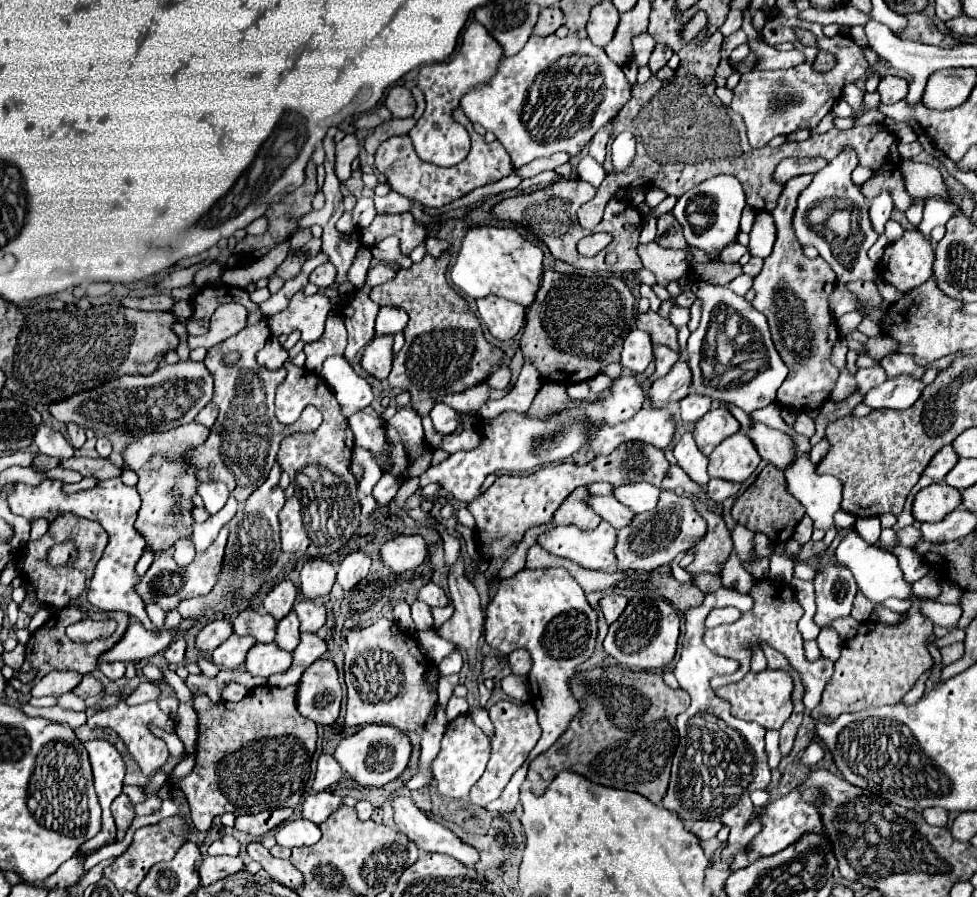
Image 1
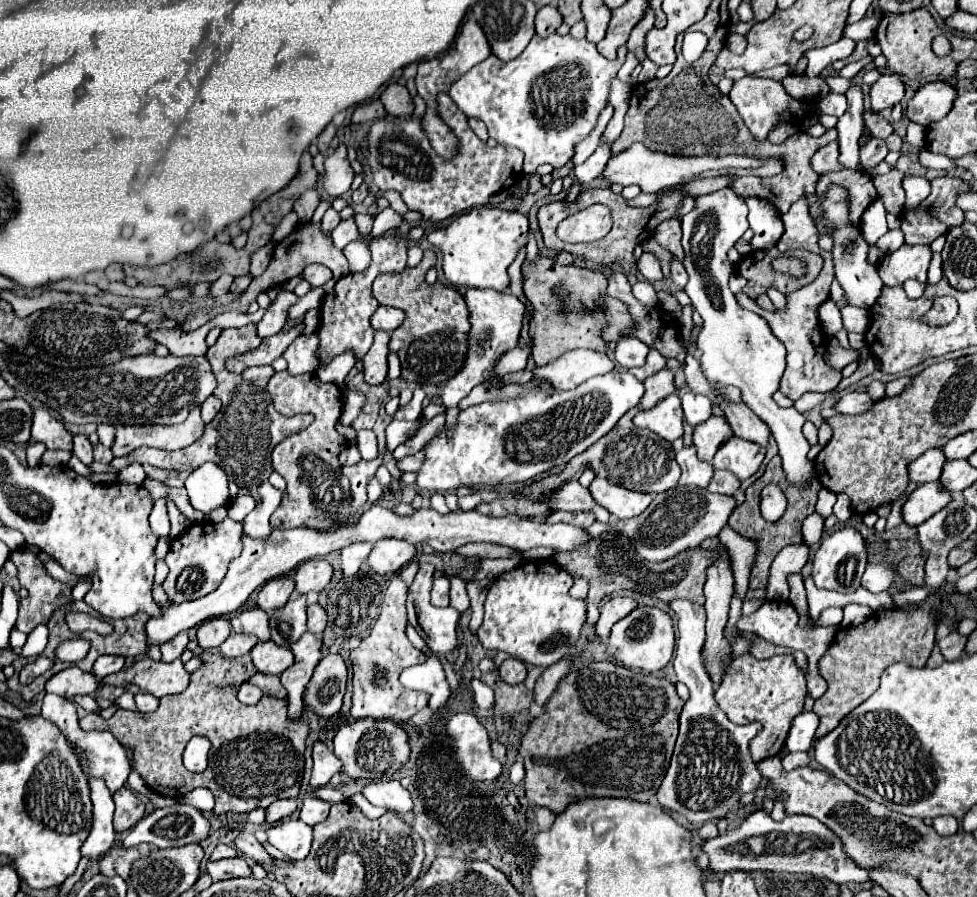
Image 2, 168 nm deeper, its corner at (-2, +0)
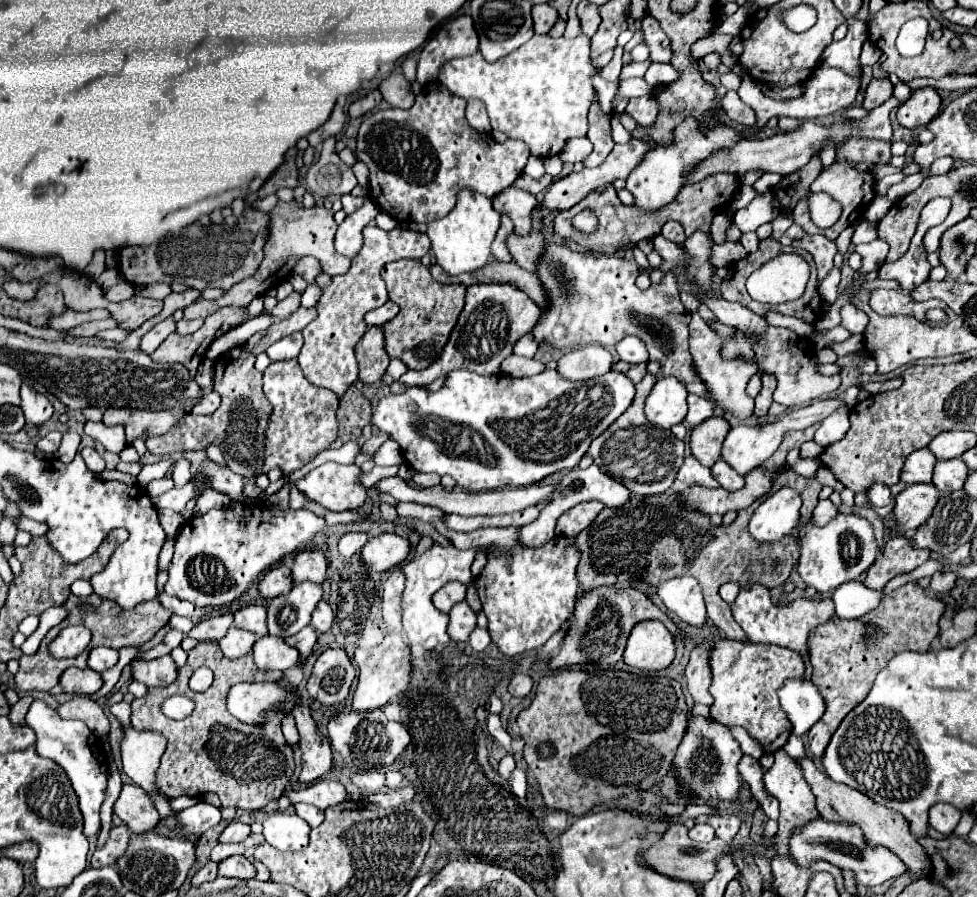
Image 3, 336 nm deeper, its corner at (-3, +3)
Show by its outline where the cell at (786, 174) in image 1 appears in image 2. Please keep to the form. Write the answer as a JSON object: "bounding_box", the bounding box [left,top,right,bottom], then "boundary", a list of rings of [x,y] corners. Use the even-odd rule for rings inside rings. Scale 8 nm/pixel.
{"bounding_box":[811,142,843,174],"boundary":[[[829,142],[827,146],[823,146],[811,160],[811,166],[815,168],[817,174],[825,174],[825,172],[833,172],[833,170],[841,170],[843,166],[839,164],[839,144]]]}

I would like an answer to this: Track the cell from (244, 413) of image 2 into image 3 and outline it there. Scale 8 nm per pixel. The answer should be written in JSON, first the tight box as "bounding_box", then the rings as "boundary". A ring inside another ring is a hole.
{"bounding_box":[146,345,272,481],"boundary":[[[242,345],[226,351],[216,361],[216,377],[214,377],[214,391],[222,397],[222,405],[212,415],[188,415],[176,427],[172,427],[162,437],[148,437],[146,449],[152,455],[168,457],[172,453],[184,451],[202,451],[208,445],[218,445],[224,453],[224,459],[236,475],[242,475],[248,481],[256,479],[258,467],[264,463],[264,449],[266,449],[266,429],[268,417],[272,415],[272,405],[262,393],[262,373],[254,369],[256,355],[248,353]]]}

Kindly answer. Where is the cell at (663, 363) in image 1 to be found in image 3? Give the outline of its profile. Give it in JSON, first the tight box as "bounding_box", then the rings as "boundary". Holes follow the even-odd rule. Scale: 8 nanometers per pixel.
{"bounding_box":[622,363,648,383],"boundary":[[[636,363],[636,365],[626,365],[626,367],[622,367],[622,371],[624,371],[634,383],[640,383],[642,377],[646,375],[646,367],[648,367],[648,363]]]}

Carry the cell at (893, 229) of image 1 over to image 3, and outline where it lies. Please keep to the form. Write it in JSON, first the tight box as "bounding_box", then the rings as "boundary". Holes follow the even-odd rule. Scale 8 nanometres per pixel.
{"bounding_box":[856,239,888,273],"boundary":[[[874,239],[870,243],[856,245],[856,251],[864,259],[864,265],[862,265],[860,273],[868,273],[868,271],[876,271],[884,263],[884,259],[888,255],[888,243],[884,239]]]}

